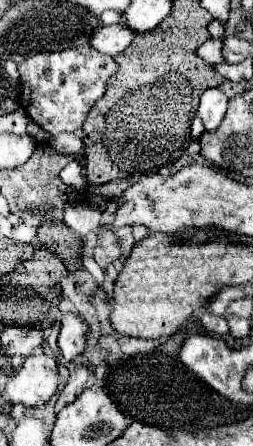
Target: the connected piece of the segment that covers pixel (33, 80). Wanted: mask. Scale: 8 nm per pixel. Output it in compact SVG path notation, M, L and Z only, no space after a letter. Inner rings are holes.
M92 46L34 54L18 68L22 84L22 106L30 120L34 120L50 136L76 132L82 128L94 102L104 94L106 82L116 70L118 64L112 60L112 56L104 56Z

